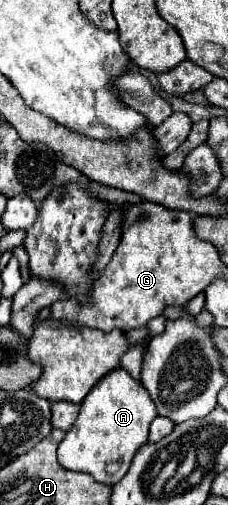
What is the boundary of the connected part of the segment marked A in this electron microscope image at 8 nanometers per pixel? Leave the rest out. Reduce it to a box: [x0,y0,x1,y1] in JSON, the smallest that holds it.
[57,369,157,485]

